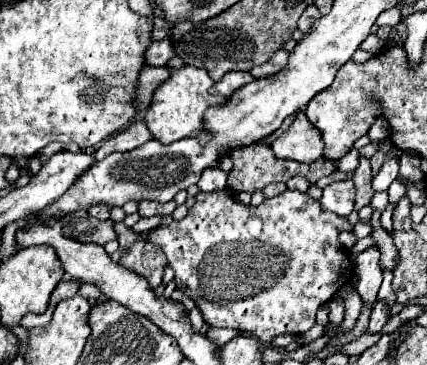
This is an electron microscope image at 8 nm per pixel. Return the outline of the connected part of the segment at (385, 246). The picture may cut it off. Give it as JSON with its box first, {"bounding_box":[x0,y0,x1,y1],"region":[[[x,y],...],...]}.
{"bounding_box":[371,210,397,272],"region":[[[374,210],[371,217],[371,224],[373,224],[373,238],[377,236],[377,244],[379,244],[379,252],[381,252],[379,266],[381,266],[381,270],[393,272],[395,266],[397,266],[397,248],[395,248],[393,240],[385,234],[385,230],[381,230],[380,218],[381,213]]]}

